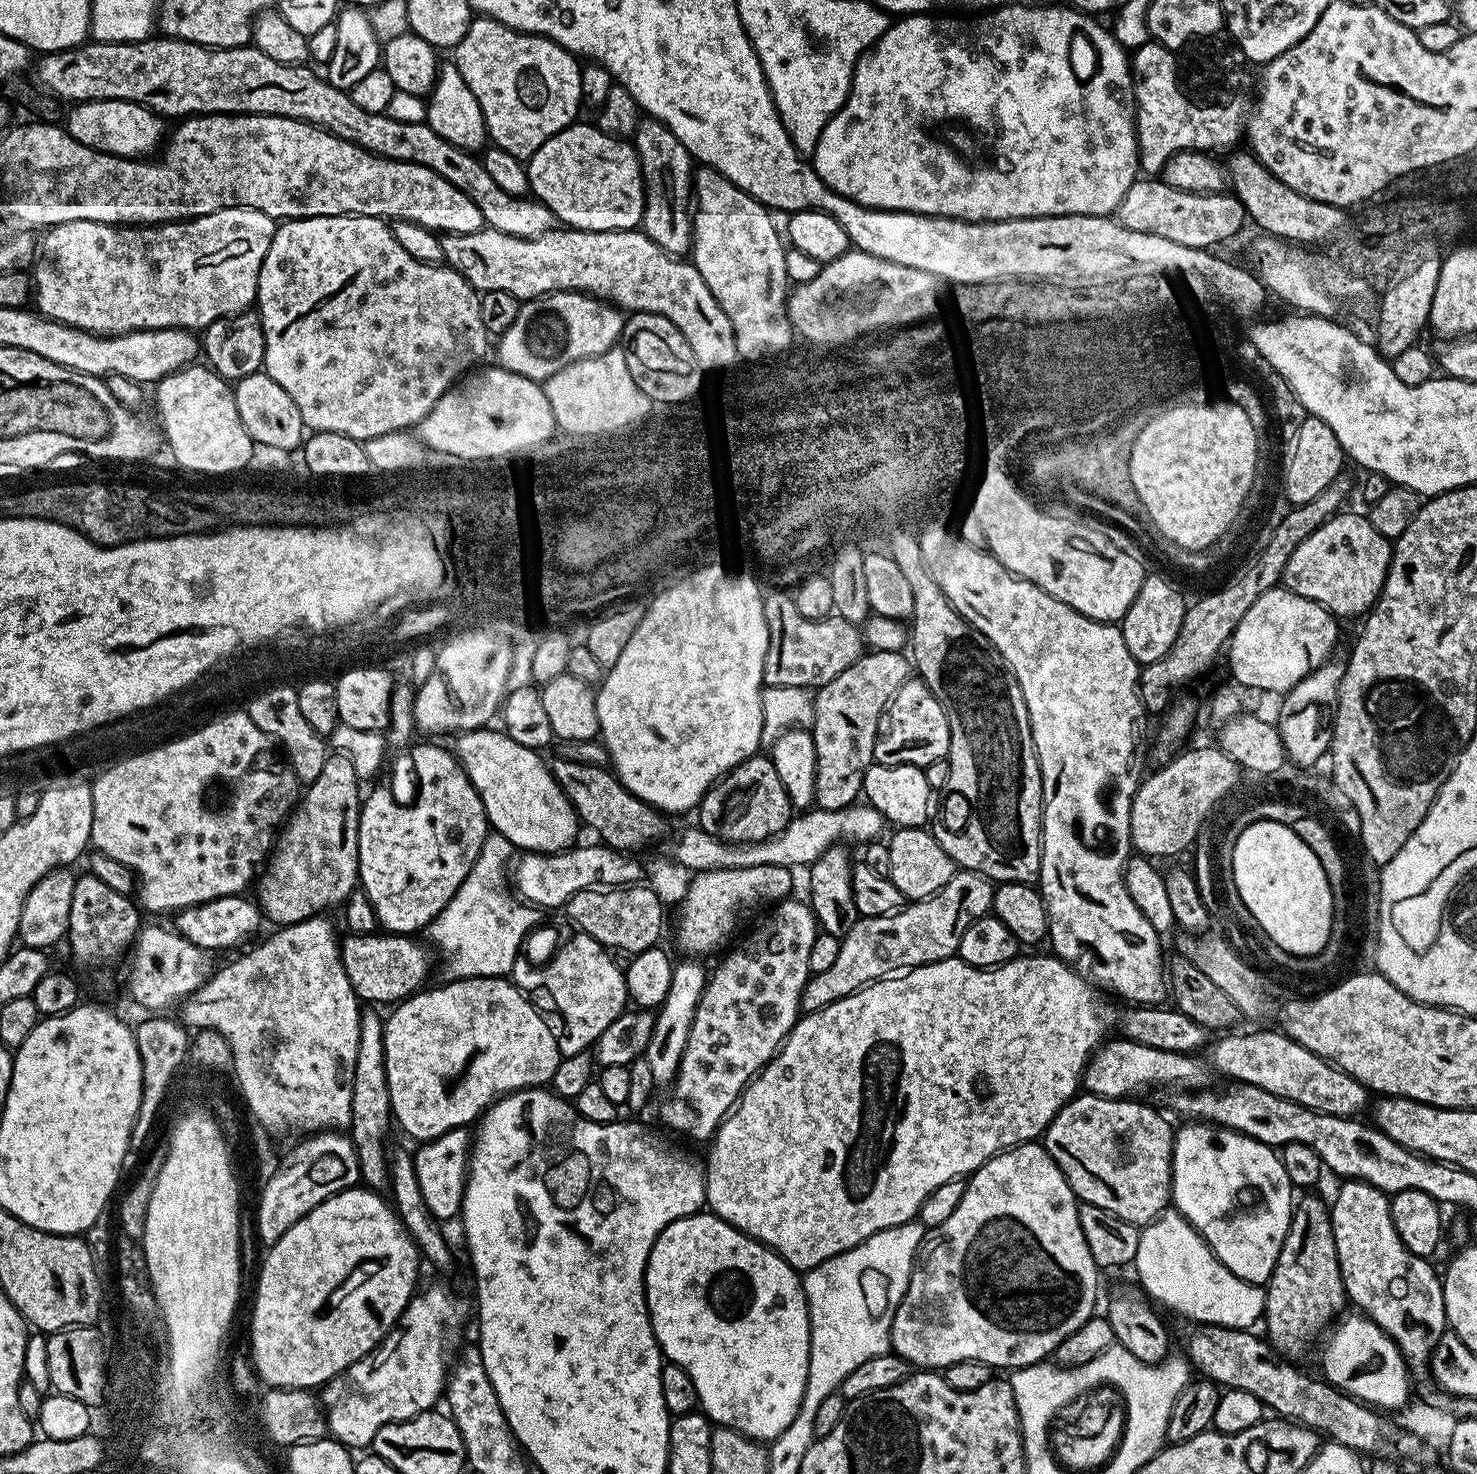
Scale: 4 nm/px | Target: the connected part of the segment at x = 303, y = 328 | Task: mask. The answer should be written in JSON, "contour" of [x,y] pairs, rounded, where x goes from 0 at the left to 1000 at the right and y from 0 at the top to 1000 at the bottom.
{"contour":[[[211,147],[206,149],[192,150],[183,164],[183,170],[180,170],[173,195],[173,208],[180,229],[178,252],[186,256],[186,259],[188,259],[194,267],[196,267],[199,275],[202,275],[202,281],[204,281],[206,291],[211,293],[234,294],[246,300],[259,294],[281,291],[286,284],[291,281],[297,270],[299,270],[299,267],[302,267],[315,253],[322,250],[330,239],[332,226],[329,221],[326,221],[325,201],[326,199],[308,182],[286,179],[283,178],[283,175],[275,172],[275,170],[269,167],[269,161],[267,161],[265,154],[257,147]]]}

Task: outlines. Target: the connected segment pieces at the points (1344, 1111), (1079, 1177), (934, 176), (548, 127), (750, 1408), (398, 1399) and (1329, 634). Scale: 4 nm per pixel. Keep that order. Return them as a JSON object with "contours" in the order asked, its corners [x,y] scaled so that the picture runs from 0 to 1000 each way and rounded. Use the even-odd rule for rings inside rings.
{"contours":[[[[869,699],[845,700],[843,703],[834,702],[837,701],[827,702],[825,704],[821,705],[817,711],[817,714],[818,714],[818,716],[817,716],[817,721],[823,727],[824,725],[827,729],[831,730],[829,731],[832,733],[848,735],[860,742],[865,742],[865,745],[879,748],[879,750],[884,750],[887,753],[901,757],[918,758],[921,756],[921,754],[926,750],[928,742],[922,734],[914,731],[914,729],[911,729],[908,725],[904,725],[903,723],[896,719],[892,715],[884,712],[884,710],[882,710],[878,706],[874,706]]],[[[729,742],[721,749],[720,752],[711,761],[711,764],[707,768],[705,775],[711,783],[711,786],[719,794],[722,802],[725,805],[729,815],[743,818],[750,822],[757,827],[762,828],[765,830],[774,832],[780,830],[786,822],[791,819],[794,813],[794,774],[795,773],[794,763],[791,763],[781,752],[777,749],[771,749],[769,745],[759,745],[758,746],[750,746],[747,744],[740,744],[739,742]]],[[[678,2],[678,3],[677,3],[677,3],[676,3],[676,4],[675,4],[675,5],[674,5],[674,5],[670,5],[670,6],[668,6],[668,7],[666,7],[666,7],[664,7],[664,8],[664,8],[664,9],[663,9],[663,9],[658,9],[658,10],[656,10],[656,11],[658,11],[658,12],[657,12],[657,12],[656,12],[656,14],[652,14],[652,12],[651,12],[651,12],[650,12],[650,11],[652,11],[652,10],[650,10],[650,9],[612,9],[612,10],[610,10],[610,11],[609,11],[609,12],[609,12],[609,13],[607,13],[607,14],[609,14],[609,14],[608,14],[608,15],[607,15],[607,16],[607,16],[607,14],[606,14],[606,15],[604,15],[604,16],[602,16],[602,17],[601,17],[601,20],[601,20],[601,20],[600,20],[600,23],[597,23],[597,26],[594,26],[594,28],[594,28],[594,29],[593,29],[593,30],[591,30],[591,31],[590,31],[590,32],[590,32],[590,33],[588,33],[588,33],[588,33],[588,35],[587,35],[587,35],[586,35],[586,36],[585,36],[585,37],[584,37],[584,38],[583,38],[583,39],[582,39],[582,41],[582,41],[582,42],[580,42],[580,43],[580,43],[580,47],[579,47],[579,47],[578,47],[578,50],[578,50],[578,51],[577,51],[577,58],[576,58],[576,58],[575,58],[575,61],[575,61],[575,62],[574,62],[574,66],[573,66],[573,66],[573,66],[573,69],[572,69],[572,70],[571,70],[571,71],[571,71],[571,72],[570,72],[570,73],[569,73],[569,74],[568,74],[568,75],[567,75],[567,76],[565,76],[565,77],[564,77],[564,79],[563,79],[563,79],[563,79],[563,80],[562,80],[562,83],[559,83],[559,85],[559,85],[559,86],[558,86],[558,88],[557,88],[557,88],[557,88],[557,91],[556,91],[556,92],[555,92],[555,93],[555,93],[555,94],[554,94],[554,96],[553,96],[553,97],[552,97],[552,102],[552,102],[552,103],[550,103],[550,104],[549,104],[549,106],[548,106],[548,111],[549,111],[549,112],[550,112],[550,113],[550,113],[550,114],[552,114],[552,115],[552,115],[552,117],[553,117],[553,118],[554,118],[554,121],[557,121],[557,123],[557,123],[557,124],[558,124],[558,125],[559,125],[559,126],[559,126],[559,127],[560,127],[560,128],[561,128],[561,128],[562,128],[562,129],[565,129],[565,130],[565,130],[565,130],[566,130],[566,131],[567,131],[567,132],[568,132],[568,132],[569,132],[569,133],[571,133],[571,134],[572,134],[572,134],[573,134],[573,136],[577,136],[577,136],[578,136],[578,137],[578,137],[578,138],[580,138],[580,138],[583,138],[583,139],[584,139],[584,140],[586,140],[586,140],[587,140],[587,141],[596,141],[596,142],[597,142],[597,142],[603,142],[603,143],[603,143],[603,144],[618,144],[618,145],[619,145],[619,145],[624,145],[624,146],[625,146],[625,147],[640,147],[640,147],[640,147],[640,148],[646,148],[646,149],[647,149],[647,149],[689,149],[689,149],[689,149],[689,148],[700,148],[700,147],[701,147],[701,147],[753,147],[753,146],[754,146],[754,145],[755,145],[755,144],[756,144],[756,143],[756,143],[756,142],[758,142],[758,140],[758,140],[758,138],[759,138],[759,137],[760,137],[760,134],[760,134],[760,134],[761,134],[761,132],[762,132],[762,132],[762,132],[762,129],[765,129],[765,126],[766,126],[766,126],[766,126],[766,125],[767,125],[767,123],[768,123],[768,123],[769,123],[769,122],[770,122],[770,121],[770,121],[770,117],[771,117],[771,117],[772,117],[772,102],[771,102],[771,102],[770,102],[770,96],[770,96],[770,96],[769,96],[769,77],[768,77],[768,75],[766,75],[766,75],[765,75],[765,75],[764,75],[764,74],[764,74],[764,76],[763,76],[763,75],[762,75],[762,74],[762,74],[762,73],[761,73],[761,73],[760,73],[760,72],[760,72],[760,71],[758,71],[758,71],[761,71],[761,70],[762,70],[762,69],[763,69],[763,68],[764,68],[764,70],[764,70],[764,68],[765,68],[765,66],[766,66],[766,65],[766,65],[766,64],[767,64],[767,62],[768,62],[768,55],[767,55],[767,54],[766,54],[766,47],[766,47],[766,45],[765,45],[765,38],[764,38],[764,36],[764,36],[764,35],[763,35],[763,35],[762,35],[762,33],[762,33],[762,32],[761,32],[761,31],[760,31],[760,31],[759,31],[759,30],[758,30],[758,29],[758,29],[758,28],[756,28],[756,27],[756,27],[756,25],[754,25],[754,24],[754,24],[754,22],[753,22],[753,22],[752,22],[752,21],[750,21],[750,20],[749,20],[749,20],[746,20],[746,19],[745,19],[745,18],[743,18],[743,16],[743,16],[743,15],[741,15],[741,14],[741,14],[741,13],[740,13],[740,12],[739,12],[739,11],[739,11],[739,10],[737,10],[737,9],[735,9],[735,9],[733,9],[733,8],[732,8],[732,7],[731,7],[731,7],[729,7],[729,6],[729,6],[729,5],[728,5],[728,5],[726,5],[726,4],[724,4],[724,5],[720,5],[720,4],[719,4],[719,3],[718,3],[718,3],[680,3],[680,3],[679,3],[679,3],[680,3],[680,2]],[[731,22],[732,22],[732,23],[733,23],[733,24],[734,24],[734,24],[737,24],[737,27],[737,27],[737,28],[738,28],[738,29],[739,29],[739,33],[740,33],[740,34],[741,34],[741,35],[742,35],[742,41],[743,41],[743,43],[742,43],[742,46],[743,46],[743,49],[742,49],[742,50],[741,50],[741,50],[740,50],[740,52],[739,52],[739,52],[738,52],[738,53],[737,53],[737,54],[737,54],[737,57],[733,57],[733,56],[733,56],[733,55],[731,55],[731,54],[731,54],[731,53],[730,53],[730,52],[729,52],[729,49],[728,49],[728,47],[727,47],[727,47],[726,47],[726,26],[727,26],[727,26],[728,26],[728,24],[729,24],[729,24],[730,24],[730,23],[731,23]],[[628,81],[651,81],[651,83],[649,83],[649,83],[650,83],[650,84],[651,84],[651,85],[653,85],[653,85],[655,85],[655,86],[655,86],[655,87],[656,87],[656,88],[657,88],[657,89],[658,89],[658,90],[659,90],[659,90],[661,90],[661,90],[664,90],[664,91],[665,91],[665,92],[666,92],[666,95],[667,95],[667,96],[668,96],[668,97],[669,97],[669,98],[670,98],[670,99],[670,99],[670,100],[672,100],[672,111],[669,111],[669,112],[668,112],[668,113],[667,113],[667,114],[655,114],[655,113],[654,113],[654,112],[653,112],[653,111],[652,111],[652,110],[651,110],[651,109],[650,109],[650,109],[649,109],[649,107],[650,107],[650,106],[649,106],[649,105],[647,105],[647,104],[644,104],[644,105],[645,105],[645,106],[642,106],[642,107],[640,107],[640,107],[640,107],[640,109],[638,109],[638,107],[638,107],[638,107],[636,107],[636,98],[636,98],[636,96],[635,96],[635,96],[634,96],[634,95],[630,95],[630,94],[630,94],[630,93],[628,93],[628,90],[628,90],[628,88],[627,88],[627,88],[626,88],[626,83],[627,83],[627,83],[628,83]]],[[[325,11],[320,13],[318,20],[316,20],[316,26],[309,31],[307,37],[310,47],[313,47],[313,53],[316,53],[316,58],[321,61],[321,66],[324,66],[324,72],[326,72],[332,97],[348,104],[351,109],[357,110],[373,92],[382,87],[387,87],[392,79],[390,78],[394,74],[393,41],[370,24],[349,22],[331,11]]],[[[475,821],[469,825],[462,825],[454,829],[454,832],[451,832],[451,834],[448,834],[448,837],[444,839],[436,865],[436,879],[439,881],[439,893],[441,895],[441,902],[448,918],[454,925],[462,927],[464,932],[467,932],[470,938],[470,943],[473,943],[473,957],[476,958],[483,967],[496,969],[498,972],[507,974],[508,977],[522,978],[527,973],[529,973],[529,970],[532,970],[532,967],[535,967],[535,965],[538,965],[544,948],[544,941],[547,934],[547,919],[550,910],[550,900],[547,896],[547,881],[544,880],[543,866],[540,861],[534,858],[527,851],[519,845],[514,844],[510,840],[494,832],[481,822]]],[[[295,871],[293,874],[282,876],[274,890],[263,903],[253,917],[248,917],[242,924],[232,929],[225,936],[219,940],[215,949],[219,956],[219,963],[222,965],[224,976],[228,977],[236,984],[248,983],[253,973],[264,965],[277,963],[286,958],[292,958],[299,952],[301,940],[303,936],[305,917],[303,906],[306,906],[314,898],[314,885],[303,874]]],[[[865,398],[857,400],[857,403],[852,404],[841,417],[841,422],[834,429],[834,434],[830,438],[831,444],[831,453],[834,459],[842,467],[851,467],[853,469],[865,469],[869,471],[873,469],[876,465],[879,465],[880,461],[884,461],[890,453],[894,453],[898,450],[902,442],[905,440],[905,434],[907,431],[907,426],[905,419],[898,415],[892,407],[882,406],[882,403],[873,402],[869,398]]]]}

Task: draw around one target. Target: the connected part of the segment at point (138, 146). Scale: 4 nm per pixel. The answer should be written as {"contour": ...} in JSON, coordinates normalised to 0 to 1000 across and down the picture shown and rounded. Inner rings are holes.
{"contour":[[[56,68],[48,71],[45,89],[47,94],[61,99],[61,102],[71,103],[75,106],[100,107],[112,95],[112,79],[102,75],[99,72],[85,68]]]}

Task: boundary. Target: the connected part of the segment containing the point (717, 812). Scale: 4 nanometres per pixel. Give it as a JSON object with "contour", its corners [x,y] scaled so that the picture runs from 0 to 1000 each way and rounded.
{"contour":[[[513,512],[497,520],[488,526],[473,546],[473,560],[478,566],[495,573],[510,573],[526,567],[538,553],[532,533],[524,522],[524,517],[519,512]]]}

